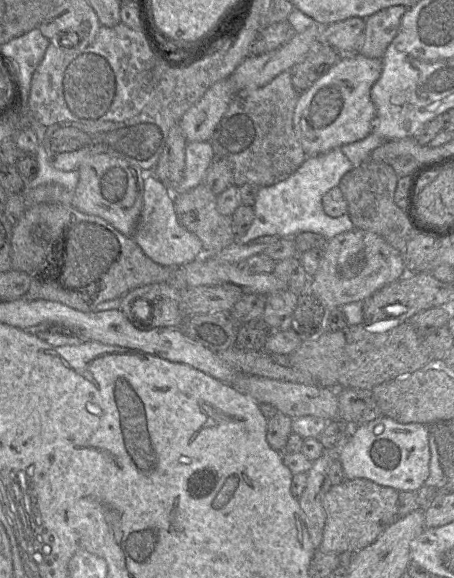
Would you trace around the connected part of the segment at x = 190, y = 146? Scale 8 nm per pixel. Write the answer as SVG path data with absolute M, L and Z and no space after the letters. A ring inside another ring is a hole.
M210 141L187 142L185 170L182 181L171 189L172 194L182 194L203 183L205 174L214 157Z

